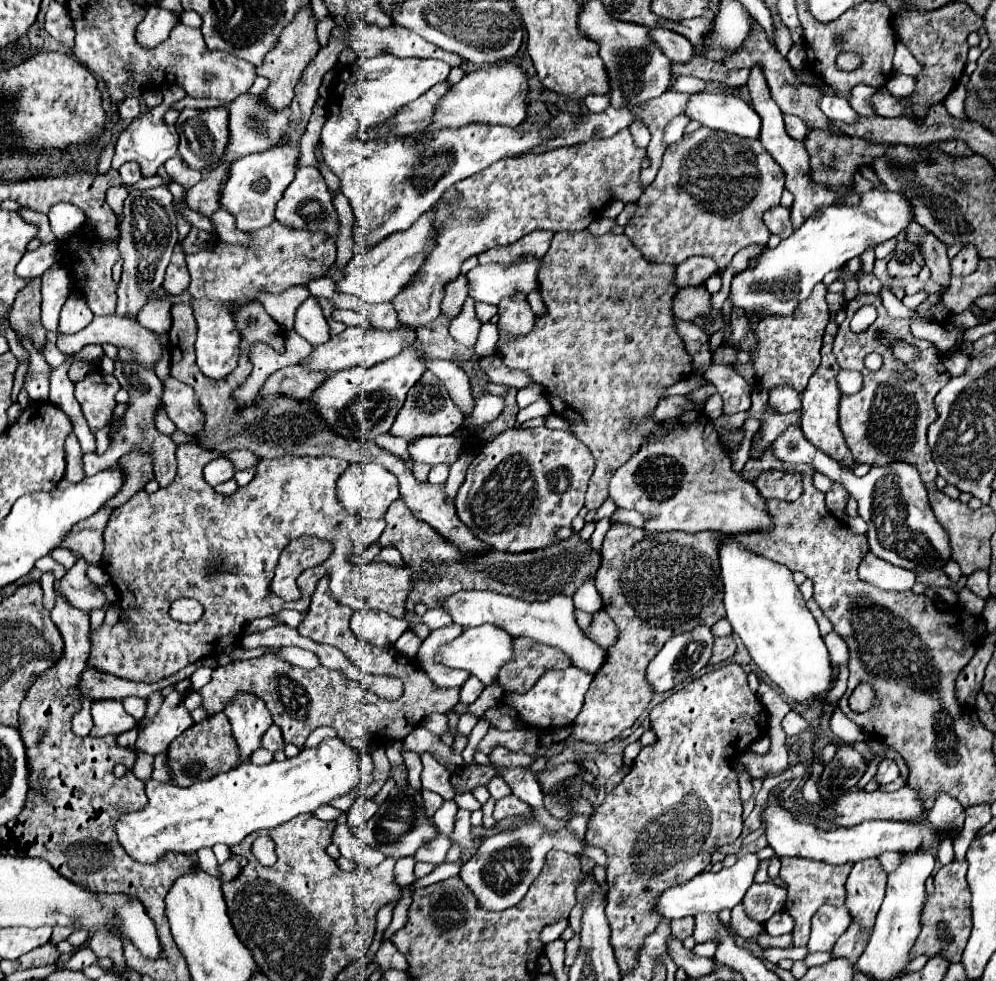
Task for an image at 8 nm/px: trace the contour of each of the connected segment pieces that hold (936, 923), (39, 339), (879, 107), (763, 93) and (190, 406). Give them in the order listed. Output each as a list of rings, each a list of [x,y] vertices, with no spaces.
[[[950,862],[942,866],[934,876],[934,894],[926,900],[922,910],[922,932],[916,944],[910,950],[910,956],[946,956],[950,962],[960,962],[960,956],[966,948],[972,928],[972,912],[970,912],[970,890],[966,884],[966,862]]]
[[[32,278],[30,284],[26,284],[24,292],[20,292],[20,296],[16,296],[12,308],[10,308],[10,326],[22,334],[22,336],[30,336],[34,348],[42,354],[42,350],[46,348],[46,334],[48,330],[42,326],[40,322],[40,304],[42,304],[42,296],[40,296],[40,286],[42,286],[42,278]]]
[[[882,88],[872,96],[872,106],[878,116],[894,118],[894,116],[904,116],[904,108],[908,108],[908,100],[910,98],[896,98],[886,88]]]
[[[760,66],[750,70],[750,78],[748,78],[748,90],[752,96],[752,106],[754,110],[760,114],[762,118],[762,132],[760,132],[760,142],[766,148],[766,152],[782,166],[784,174],[786,174],[786,190],[790,190],[794,194],[794,204],[792,204],[792,226],[800,228],[804,224],[804,220],[808,216],[812,216],[816,210],[826,208],[828,204],[834,204],[836,194],[830,192],[828,188],[824,188],[822,184],[816,184],[808,178],[810,174],[810,164],[808,164],[808,154],[804,150],[804,142],[800,140],[792,140],[784,128],[784,120],[782,120],[782,112],[778,108],[778,104],[772,100],[770,96],[770,88],[764,80],[764,72],[760,72]]]
[[[164,352],[160,362],[156,364],[156,376],[164,384],[162,402],[166,404],[166,412],[170,420],[186,434],[196,434],[202,430],[202,412],[198,408],[198,400],[188,384],[182,384],[170,376],[170,354]]]

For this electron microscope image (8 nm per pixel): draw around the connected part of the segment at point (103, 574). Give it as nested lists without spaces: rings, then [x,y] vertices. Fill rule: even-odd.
[[[89,566],[87,570],[89,580],[97,586],[105,586],[111,583],[109,574],[100,566]]]

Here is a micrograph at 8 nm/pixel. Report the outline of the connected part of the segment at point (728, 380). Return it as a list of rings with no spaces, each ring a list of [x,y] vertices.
[[[712,364],[704,376],[716,384],[718,394],[724,398],[724,414],[736,414],[750,408],[752,388],[732,366]]]

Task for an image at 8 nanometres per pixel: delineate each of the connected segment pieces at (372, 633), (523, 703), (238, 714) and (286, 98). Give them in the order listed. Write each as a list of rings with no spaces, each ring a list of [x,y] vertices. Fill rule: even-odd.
[[[358,610],[352,616],[352,632],[366,644],[392,646],[408,630],[408,620],[392,618],[376,610]]]
[[[568,666],[564,670],[552,668],[552,670],[544,672],[544,676],[540,676],[540,680],[536,680],[536,684],[528,692],[524,692],[524,694],[504,692],[502,702],[508,708],[514,708],[518,714],[518,720],[524,722],[526,726],[532,726],[542,732],[552,732],[552,730],[566,728],[574,722],[576,714],[582,708],[584,694],[586,694],[590,682],[592,682],[592,674],[588,674],[580,668],[574,668],[574,666]]]
[[[238,692],[234,702],[228,704],[224,712],[232,724],[240,756],[242,760],[248,760],[250,754],[260,748],[260,738],[272,724],[272,716],[264,706],[264,700],[254,700],[248,692]]]
[[[304,8],[296,14],[296,18],[284,28],[284,32],[280,34],[278,44],[266,54],[262,66],[256,68],[256,72],[260,76],[266,76],[270,80],[270,86],[266,92],[262,92],[264,100],[268,102],[268,106],[272,106],[274,110],[284,108],[292,102],[294,96],[294,86],[296,80],[300,80],[300,72],[304,72],[304,68],[308,66],[308,62],[316,56],[316,52],[320,50],[320,44],[316,40],[316,22],[312,18],[312,10]]]

